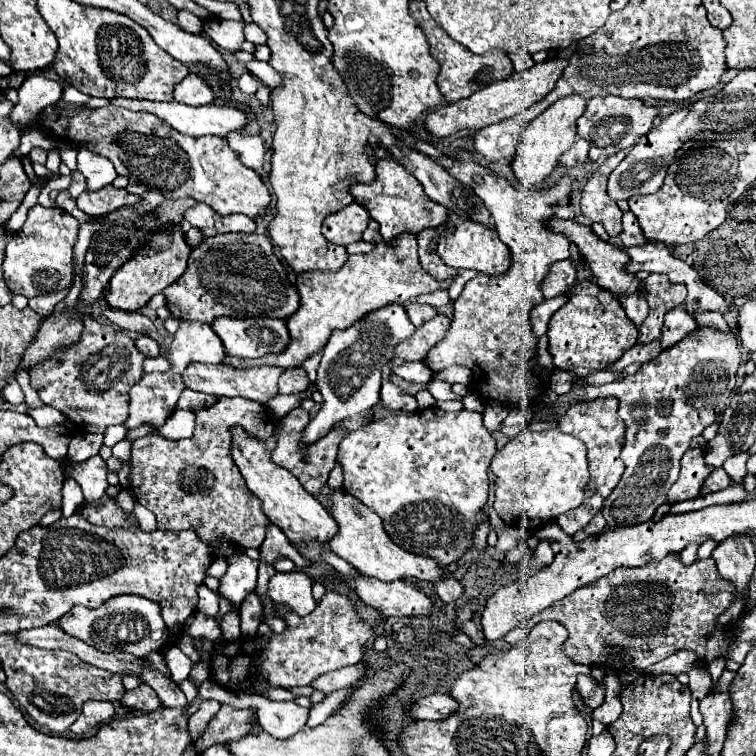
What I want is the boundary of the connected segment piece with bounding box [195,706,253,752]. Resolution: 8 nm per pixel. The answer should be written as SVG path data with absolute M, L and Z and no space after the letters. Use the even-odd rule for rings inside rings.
M221 706L217 716L211 718L207 724L205 734L195 740L197 752L207 750L213 744L227 744L231 740L237 740L247 734L247 722L251 720L251 710L235 710L231 706Z

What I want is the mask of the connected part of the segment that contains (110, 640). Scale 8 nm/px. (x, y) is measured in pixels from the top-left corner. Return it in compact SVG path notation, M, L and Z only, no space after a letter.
M137 594L113 596L111 600L107 600L105 604L101 604L95 610L75 606L63 618L57 620L57 626L63 632L87 642L89 646L95 646L101 652L119 650L119 652L129 652L137 658L143 658L149 652L159 650L163 646L163 642L167 640L167 628L161 618L159 604L155 604L153 600L147 600L143 596L137 596Z

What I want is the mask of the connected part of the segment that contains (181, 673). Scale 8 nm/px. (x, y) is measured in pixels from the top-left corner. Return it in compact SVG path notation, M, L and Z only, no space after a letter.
M173 646L171 656L167 652L167 666L171 670L171 678L175 680L175 684L179 684L179 682L183 682L189 676L189 672L193 668L193 662L177 646Z

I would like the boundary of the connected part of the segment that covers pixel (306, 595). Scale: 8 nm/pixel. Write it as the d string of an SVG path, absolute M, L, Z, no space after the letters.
M293 570L289 574L275 574L269 580L269 598L277 606L291 608L297 616L307 616L311 610L315 610L315 600L311 596L313 582L299 570Z

